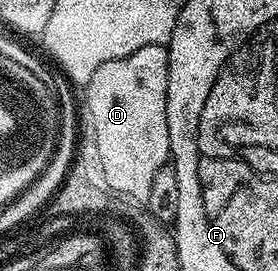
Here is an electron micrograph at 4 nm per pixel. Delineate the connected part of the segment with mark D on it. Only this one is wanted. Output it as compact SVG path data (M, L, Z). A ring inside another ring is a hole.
M167 46L140 47L140 51L132 51L132 55L124 59L112 59L108 63L100 63L100 67L92 71L92 79L84 86L90 93L90 110L98 133L102 164L109 174L109 181L119 189L141 194L145 198L148 195L148 187L152 187L152 177L156 175L156 171L160 171L160 167L164 167L171 160L166 114L169 66L170 54Z

